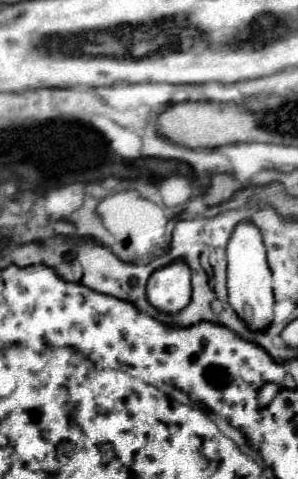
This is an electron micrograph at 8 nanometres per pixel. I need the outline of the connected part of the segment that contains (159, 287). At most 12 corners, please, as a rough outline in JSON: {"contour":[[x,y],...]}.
{"contour":[[176,259],[154,271],[146,297],[164,313],[190,301],[190,267]]}

